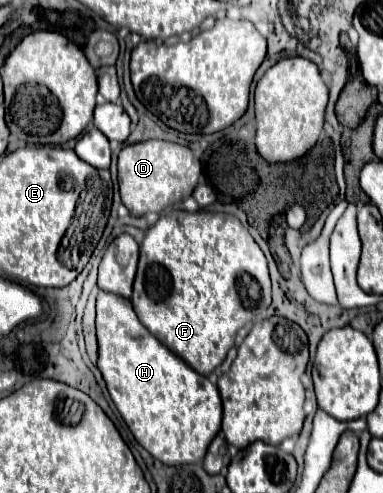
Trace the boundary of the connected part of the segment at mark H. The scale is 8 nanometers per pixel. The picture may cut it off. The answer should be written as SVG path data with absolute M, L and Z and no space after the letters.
M99 291L97 295L97 339L99 339L99 369L107 383L109 395L117 405L121 417L129 425L131 433L155 459L165 465L177 463L201 463L209 443L221 429L221 395L205 375L199 375L183 359L173 355L161 345L137 319L131 301L113 293Z

